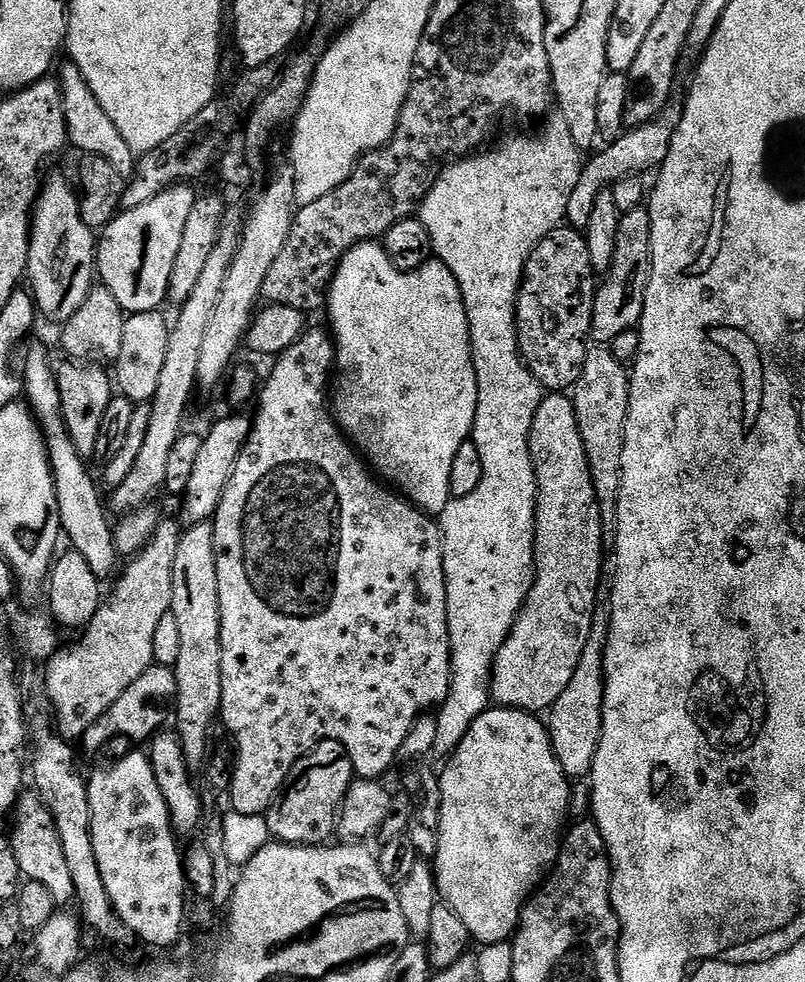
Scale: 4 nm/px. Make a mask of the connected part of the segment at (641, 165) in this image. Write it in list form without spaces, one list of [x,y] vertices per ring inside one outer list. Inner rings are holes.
[[[655,118],[638,128],[623,133],[621,139],[609,143],[605,152],[600,152],[592,161],[585,163],[580,169],[578,184],[570,193],[570,202],[566,202],[566,220],[571,227],[583,230],[586,222],[590,222],[590,210],[594,208],[594,198],[598,198],[600,191],[615,184],[624,176],[633,173],[644,174],[647,168],[655,169],[664,163],[668,148],[672,144],[674,128],[667,124],[664,118]]]

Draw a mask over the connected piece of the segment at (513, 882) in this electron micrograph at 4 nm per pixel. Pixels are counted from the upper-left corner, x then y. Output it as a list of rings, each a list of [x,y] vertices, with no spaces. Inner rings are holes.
[[[489,707],[488,711],[482,713],[470,726],[470,730],[445,764],[448,765],[445,766],[444,773],[441,771],[438,776],[440,781],[440,825],[438,826],[438,846],[434,857],[436,891],[439,899],[448,904],[450,910],[454,910],[454,914],[458,914],[458,918],[462,918],[462,926],[466,926],[469,937],[475,943],[477,940],[477,945],[483,946],[503,940],[511,941],[516,929],[520,926],[520,912],[528,897],[545,879],[546,873],[555,865],[556,856],[560,853],[562,829],[565,827],[564,815],[568,812],[569,777],[564,775],[558,758],[552,753],[552,739],[548,736],[545,721],[539,715],[522,712],[519,708]]]

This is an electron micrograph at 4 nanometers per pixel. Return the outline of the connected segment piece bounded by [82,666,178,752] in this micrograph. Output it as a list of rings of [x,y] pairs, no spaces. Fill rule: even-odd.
[[[171,667],[148,668],[142,674],[142,678],[131,684],[122,694],[122,698],[118,698],[118,702],[114,702],[114,706],[110,706],[110,710],[106,710],[106,714],[102,714],[102,718],[98,718],[86,730],[82,744],[85,744],[90,751],[96,752],[103,744],[110,743],[115,736],[129,736],[132,740],[144,740],[143,742],[151,741],[152,737],[167,725],[164,724],[167,720],[169,723],[176,706],[177,694],[176,673]]]

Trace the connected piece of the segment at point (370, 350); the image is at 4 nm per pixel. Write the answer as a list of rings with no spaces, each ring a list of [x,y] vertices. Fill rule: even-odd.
[[[383,243],[355,244],[342,257],[339,266],[336,267],[336,273],[332,276],[332,283],[329,284],[326,293],[327,312],[328,320],[332,323],[330,335],[334,341],[334,387],[330,392],[330,411],[340,431],[363,453],[367,463],[379,475],[385,481],[393,480],[397,484],[395,487],[421,512],[426,512],[433,518],[440,517],[446,510],[449,500],[453,499],[450,490],[450,466],[454,462],[454,454],[458,454],[458,446],[462,446],[462,442],[470,439],[478,410],[478,378],[472,361],[470,322],[466,314],[462,290],[458,286],[458,278],[454,278],[454,274],[450,274],[448,267],[435,258],[430,258],[414,270],[403,272],[394,266],[394,262],[390,262]]]

